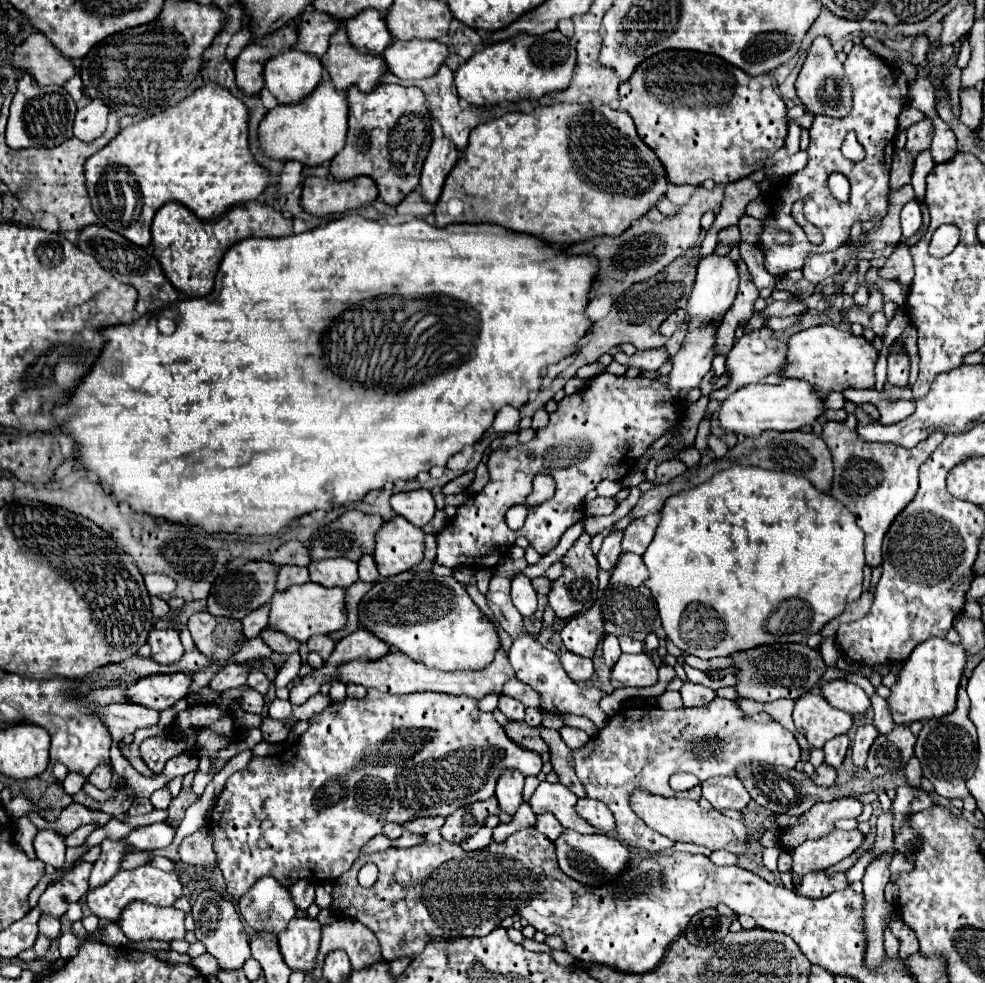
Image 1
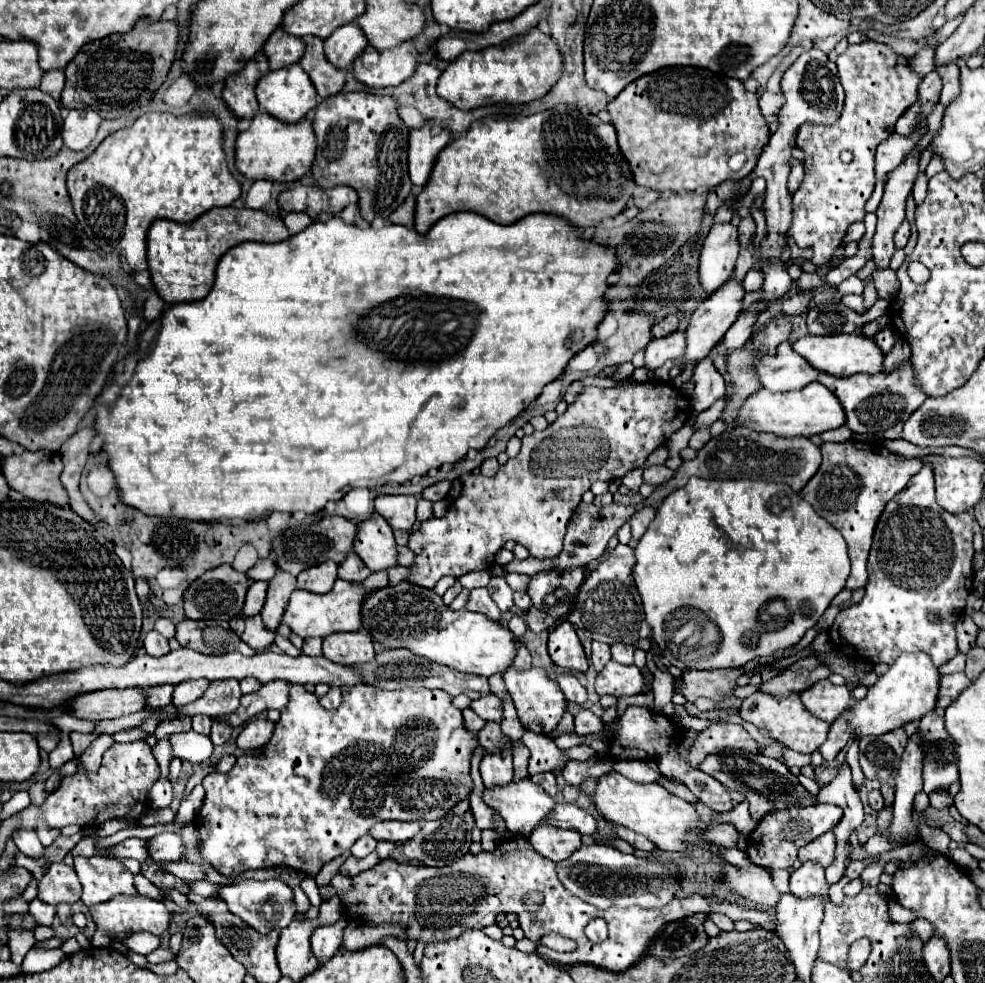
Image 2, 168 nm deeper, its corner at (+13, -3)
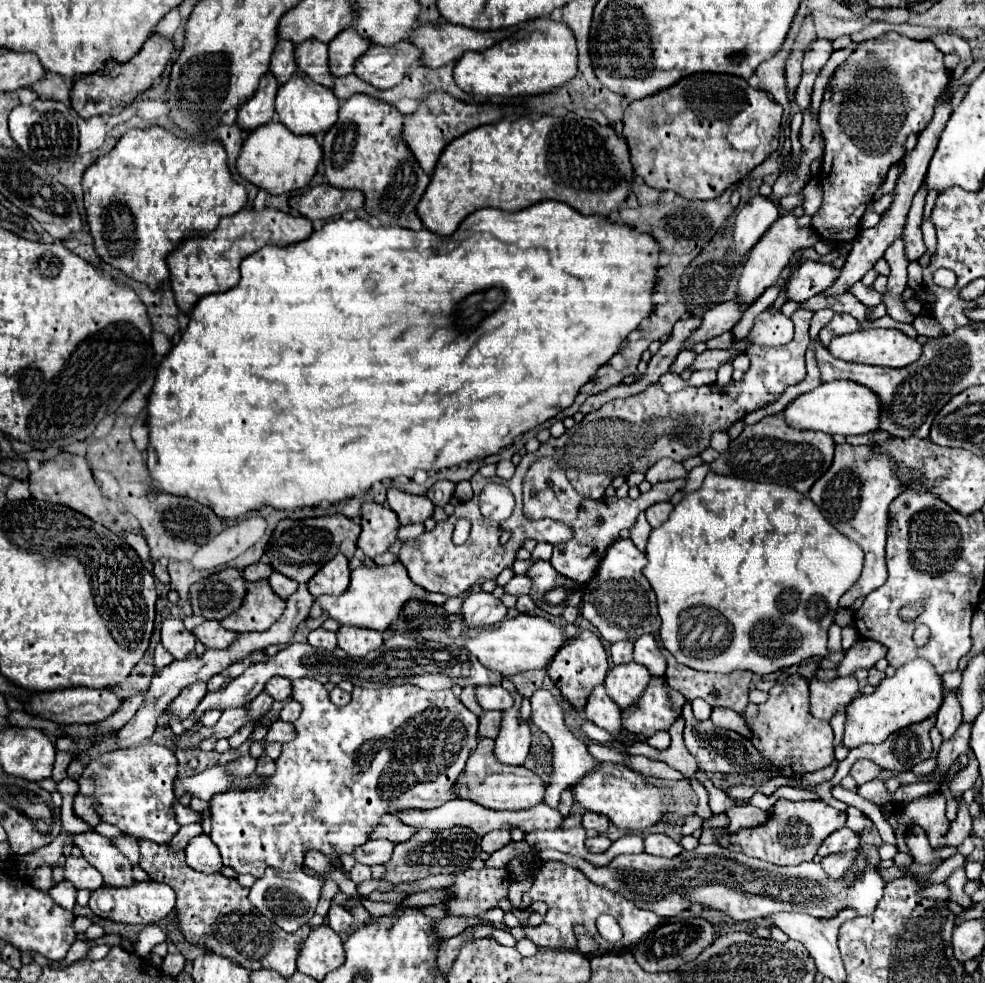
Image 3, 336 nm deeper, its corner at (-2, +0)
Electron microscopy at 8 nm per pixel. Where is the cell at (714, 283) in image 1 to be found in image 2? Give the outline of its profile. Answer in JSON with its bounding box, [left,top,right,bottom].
[699,223,739,295]

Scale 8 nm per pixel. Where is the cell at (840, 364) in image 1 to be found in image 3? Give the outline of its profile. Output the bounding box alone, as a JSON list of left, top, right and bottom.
[830,328,922,368]

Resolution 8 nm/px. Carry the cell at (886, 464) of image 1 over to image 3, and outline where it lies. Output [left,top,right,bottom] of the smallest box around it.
[808,446,904,608]

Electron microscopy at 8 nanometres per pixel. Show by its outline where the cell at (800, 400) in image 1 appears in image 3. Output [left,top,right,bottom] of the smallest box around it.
[786,380,880,436]

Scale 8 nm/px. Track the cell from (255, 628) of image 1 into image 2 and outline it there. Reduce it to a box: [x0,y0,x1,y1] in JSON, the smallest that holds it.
[241,581,267,617]

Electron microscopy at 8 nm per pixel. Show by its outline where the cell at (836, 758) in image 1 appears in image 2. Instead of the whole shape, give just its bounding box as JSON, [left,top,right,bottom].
[819,653,941,763]

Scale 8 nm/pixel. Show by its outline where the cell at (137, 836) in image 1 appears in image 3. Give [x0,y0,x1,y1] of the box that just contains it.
[186,836,222,874]

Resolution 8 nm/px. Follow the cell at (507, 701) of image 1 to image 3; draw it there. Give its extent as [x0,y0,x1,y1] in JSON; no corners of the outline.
[476,686,512,710]

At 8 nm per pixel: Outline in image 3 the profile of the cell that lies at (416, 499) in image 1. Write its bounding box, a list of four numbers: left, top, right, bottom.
[388,488,434,524]

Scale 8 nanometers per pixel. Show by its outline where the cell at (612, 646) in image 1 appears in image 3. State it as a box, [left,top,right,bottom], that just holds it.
[610,642,634,664]

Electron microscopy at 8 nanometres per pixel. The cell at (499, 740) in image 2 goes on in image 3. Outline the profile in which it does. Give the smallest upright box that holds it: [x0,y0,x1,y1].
[478,710,502,738]

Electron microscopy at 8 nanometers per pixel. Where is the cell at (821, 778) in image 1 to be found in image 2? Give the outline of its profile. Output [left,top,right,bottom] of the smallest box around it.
[815,765,837,783]

